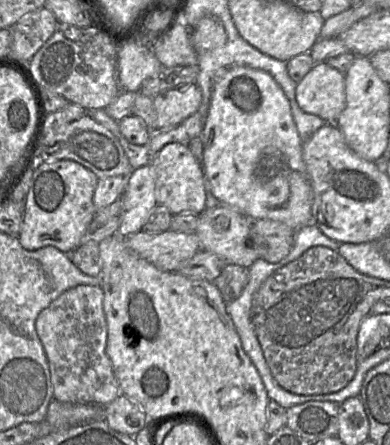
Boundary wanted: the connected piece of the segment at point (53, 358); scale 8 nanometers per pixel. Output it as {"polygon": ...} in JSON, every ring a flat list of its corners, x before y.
{"polygon":[[78,285,63,292,38,315,35,328,50,368,54,399,72,404,106,406,121,393,106,354,108,327,102,287]]}

